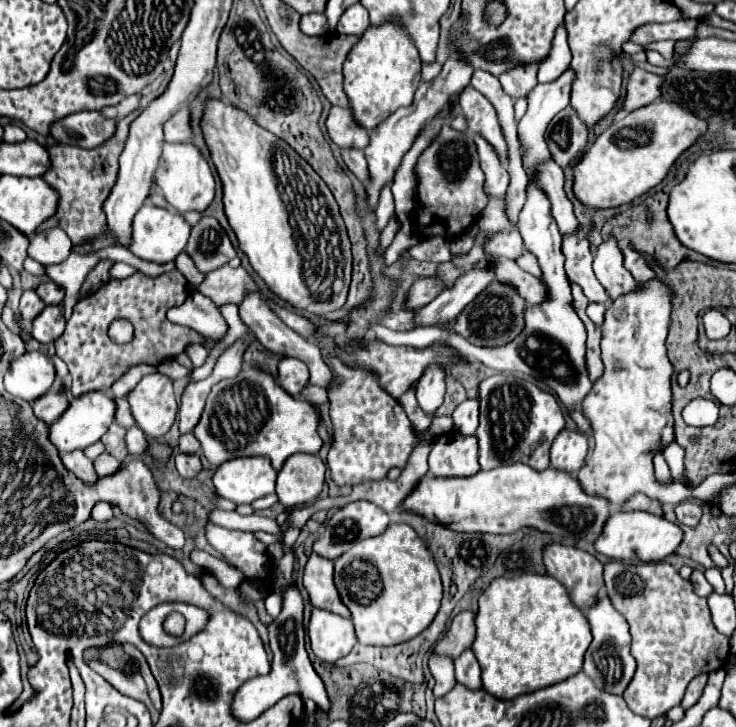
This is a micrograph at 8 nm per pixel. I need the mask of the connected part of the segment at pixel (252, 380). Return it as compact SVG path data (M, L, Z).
M247 367L247 369L241 369L235 379L223 379L211 389L203 415L193 429L193 435L201 443L201 451L207 457L207 461L215 467L235 457L263 455L263 457L269 457L275 471L279 471L285 459L291 457L293 453L317 453L321 449L323 441L317 435L317 423L319 423L317 411L305 399L291 397L287 391L281 389L275 377L269 375L267 371L259 367Z

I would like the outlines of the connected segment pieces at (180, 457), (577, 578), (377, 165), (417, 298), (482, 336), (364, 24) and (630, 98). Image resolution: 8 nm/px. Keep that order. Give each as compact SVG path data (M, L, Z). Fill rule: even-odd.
M177 453L175 455L175 465L177 465L177 471L183 479L195 479L199 473L201 473L201 459L199 459L199 453L193 453L193 455L185 455L185 453Z
M553 543L545 549L543 553L543 561L545 561L545 569L551 577L555 577L559 583L565 585L565 589L569 591L569 597L573 601L573 605L581 611L589 611L597 601L599 601L599 595L605 587L603 583L603 565L587 551L581 551L581 549L575 549L571 545L559 545L559 543Z
M453 51L453 55L445 61L443 71L439 73L437 79L433 79L431 83L419 84L415 99L413 99L413 103L409 107L399 108L399 111L395 111L393 115L387 117L387 121L379 123L379 127L375 127L375 131L371 131L371 143L369 143L367 151L365 151L365 157L367 157L367 163L369 163L369 171L371 171L371 185L367 187L367 193L369 193L369 205L373 209L377 205L377 197L379 197L381 187L387 181L393 179L395 169L399 167L403 155L411 149L411 145L413 145L415 137L419 135L423 123L427 123L439 111L443 111L447 101L449 101L449 95L461 91L463 87L467 87L471 75L473 75L473 67L467 65L467 59L463 59L457 51Z
M429 277L429 279L419 279L413 283L411 291L409 291L409 297L407 297L407 307L409 309L419 309L427 303L431 303L445 287L443 285L437 285L435 277Z
M493 281L489 287L485 287L465 309L459 319L455 319L455 331L479 347L499 347L503 343L509 343L523 331L523 311L527 309L527 303L519 299L519 293L511 287L511 283L499 283Z
M361 3L351 5L339 19L337 29L339 33L349 33L349 35L363 35L363 31L369 27L369 15L367 9Z
M635 69L627 85L627 97L619 109L633 111L653 103L655 99L659 99L659 87L663 87L663 75L655 75L645 69Z

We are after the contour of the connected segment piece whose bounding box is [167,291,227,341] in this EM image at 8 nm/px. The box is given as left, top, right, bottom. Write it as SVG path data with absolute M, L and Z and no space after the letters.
M193 291L181 307L167 311L167 319L185 327L195 329L197 333L221 341L227 333L227 323L221 317L219 309L203 293Z

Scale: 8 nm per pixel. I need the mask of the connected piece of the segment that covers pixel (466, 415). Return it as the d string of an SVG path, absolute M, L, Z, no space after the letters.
M467 399L453 411L453 425L463 435L475 435L479 423L479 401Z

